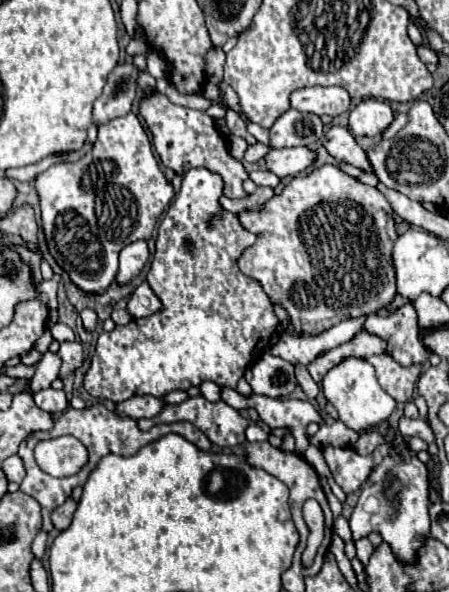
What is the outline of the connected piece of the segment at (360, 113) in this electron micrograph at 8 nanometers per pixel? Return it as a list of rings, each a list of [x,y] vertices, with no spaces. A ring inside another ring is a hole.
[[[364,99],[360,101],[348,117],[350,131],[356,137],[378,137],[394,121],[392,109],[386,101]]]

